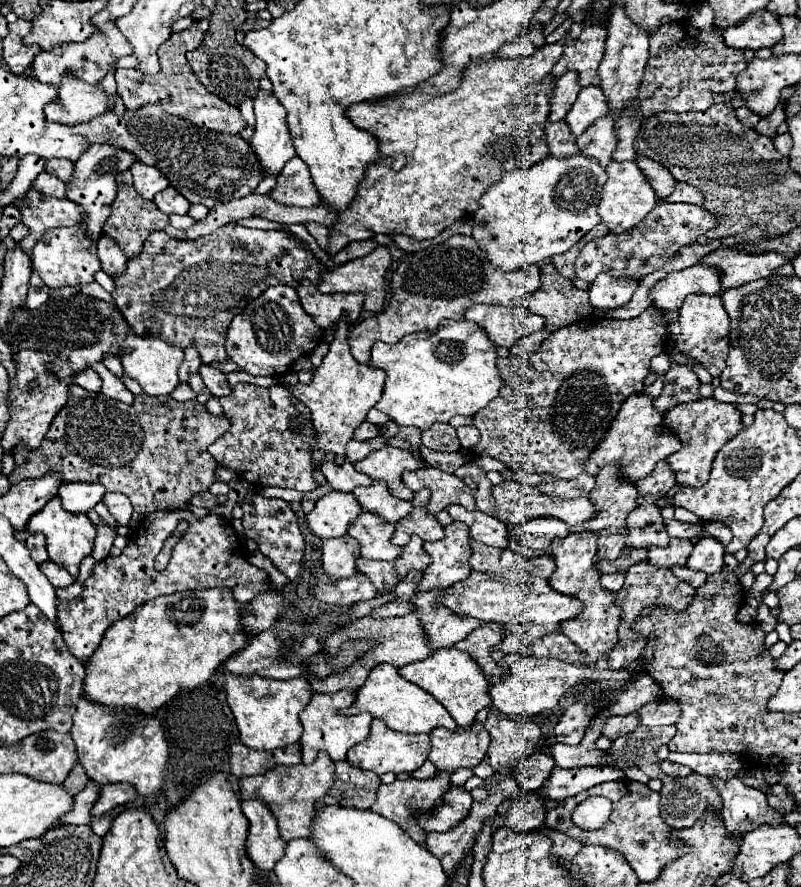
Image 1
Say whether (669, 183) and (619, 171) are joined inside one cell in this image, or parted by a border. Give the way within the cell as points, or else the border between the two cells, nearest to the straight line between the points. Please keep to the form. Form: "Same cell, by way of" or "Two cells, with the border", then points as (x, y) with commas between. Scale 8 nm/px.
Two cells, with the border (634, 161), (661, 200)

